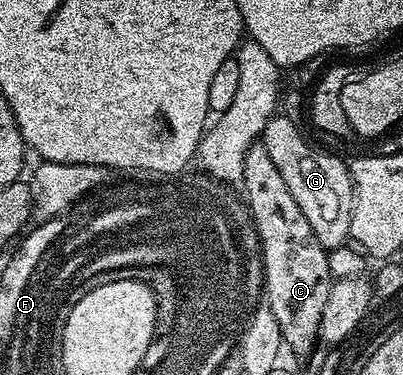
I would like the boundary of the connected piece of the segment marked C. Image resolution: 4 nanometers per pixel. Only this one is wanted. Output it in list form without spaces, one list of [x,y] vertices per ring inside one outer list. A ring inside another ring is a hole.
[[[261,141],[251,142],[246,150],[240,179],[241,186],[243,194],[241,197],[249,211],[253,233],[258,233],[258,246],[262,249],[262,282],[266,285],[265,305],[270,307],[272,316],[276,316],[276,324],[280,324],[283,343],[287,347],[291,346],[298,354],[310,354],[314,350],[314,345],[319,345],[320,342],[322,313],[324,304],[328,300],[332,281],[326,259],[327,251],[314,238],[314,232],[309,227],[308,220],[288,192],[284,179],[280,176],[280,172],[277,171],[268,150],[262,146]]]

